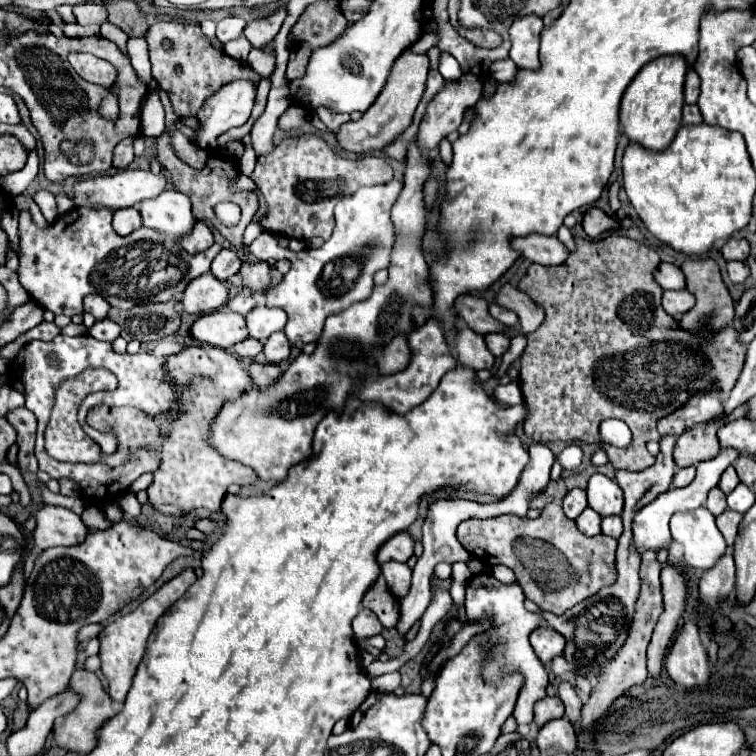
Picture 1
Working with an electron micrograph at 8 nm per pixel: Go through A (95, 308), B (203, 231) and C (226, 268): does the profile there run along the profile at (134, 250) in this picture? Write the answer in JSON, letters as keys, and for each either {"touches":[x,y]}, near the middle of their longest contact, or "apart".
{"A":{"touches":[98,294]},"B":{"touches":[193,253]},"C":{"touches":[212,260]}}

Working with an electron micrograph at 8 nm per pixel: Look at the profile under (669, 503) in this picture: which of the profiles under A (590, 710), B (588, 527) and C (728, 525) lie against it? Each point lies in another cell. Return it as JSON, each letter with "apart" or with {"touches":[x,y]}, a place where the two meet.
{"A":{"touches":[648,550]},"B":"apart","C":"apart"}

